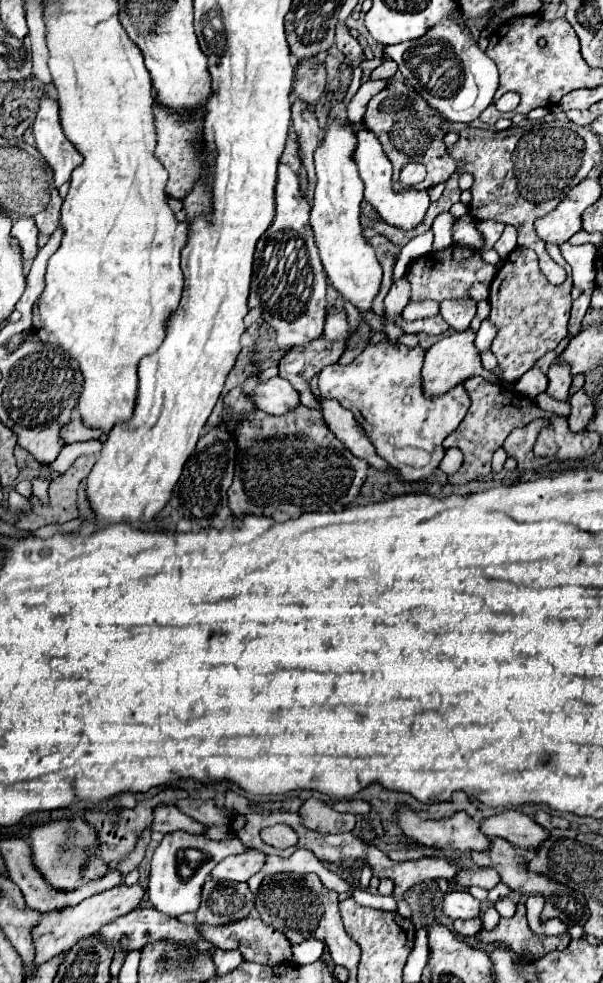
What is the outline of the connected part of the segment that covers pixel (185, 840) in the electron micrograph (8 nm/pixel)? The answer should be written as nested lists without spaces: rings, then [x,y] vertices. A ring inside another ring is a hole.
[[[176,831],[176,833],[168,833],[164,835],[162,843],[158,845],[154,857],[152,857],[152,871],[150,871],[150,879],[148,879],[148,897],[150,903],[154,905],[154,909],[158,909],[160,913],[168,915],[168,917],[180,917],[182,913],[192,913],[198,909],[200,899],[202,899],[202,885],[209,877],[216,863],[222,861],[222,857],[228,855],[238,855],[250,851],[244,843],[240,843],[240,839],[226,839],[226,841],[212,841],[208,837],[202,835],[190,835],[184,831]],[[186,849],[196,849],[206,853],[210,859],[204,859],[198,867],[190,867],[186,863]]]

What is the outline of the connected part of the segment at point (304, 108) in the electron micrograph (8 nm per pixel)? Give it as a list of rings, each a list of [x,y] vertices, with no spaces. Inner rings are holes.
[[[302,99],[292,101],[292,125],[298,135],[300,143],[300,159],[304,163],[304,169],[308,173],[308,183],[316,185],[314,175],[314,151],[320,145],[322,129],[318,127],[314,107],[310,103],[304,103]]]

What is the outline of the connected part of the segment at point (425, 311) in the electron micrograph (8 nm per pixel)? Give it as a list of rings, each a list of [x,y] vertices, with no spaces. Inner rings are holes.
[[[420,301],[420,303],[408,303],[402,311],[402,317],[412,321],[412,319],[426,319],[434,317],[438,313],[438,303],[436,301]]]

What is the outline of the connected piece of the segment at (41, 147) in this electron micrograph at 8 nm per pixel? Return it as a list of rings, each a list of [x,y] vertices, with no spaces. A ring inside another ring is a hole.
[[[44,95],[40,99],[36,119],[34,119],[34,137],[36,149],[48,161],[54,171],[54,185],[60,187],[62,183],[70,181],[72,171],[82,163],[82,155],[78,149],[66,139],[60,119],[58,119],[58,101]]]

